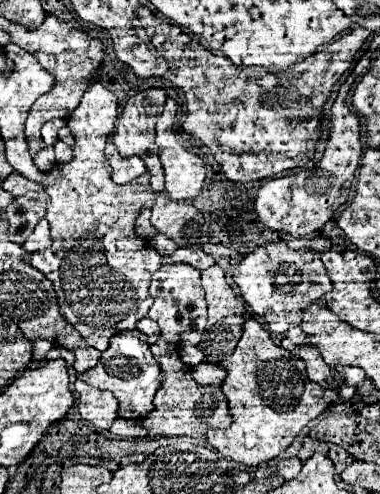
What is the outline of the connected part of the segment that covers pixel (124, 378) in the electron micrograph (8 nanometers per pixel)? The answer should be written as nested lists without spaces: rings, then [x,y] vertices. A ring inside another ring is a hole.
[[[126,330],[126,332],[114,334],[110,338],[106,352],[102,352],[98,364],[88,372],[78,374],[78,380],[84,380],[86,384],[100,388],[100,390],[110,390],[116,396],[116,400],[120,400],[118,416],[130,418],[130,420],[142,420],[148,412],[154,410],[152,398],[162,382],[160,366],[156,358],[152,356],[146,338],[148,336],[140,330]]]

